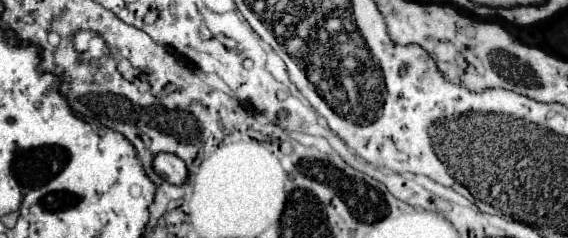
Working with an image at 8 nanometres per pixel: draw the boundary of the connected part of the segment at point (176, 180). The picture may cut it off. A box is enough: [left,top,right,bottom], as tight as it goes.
[152,153,188,185]

